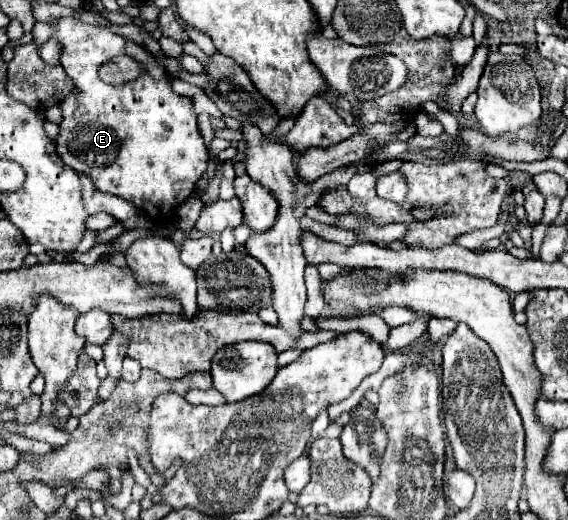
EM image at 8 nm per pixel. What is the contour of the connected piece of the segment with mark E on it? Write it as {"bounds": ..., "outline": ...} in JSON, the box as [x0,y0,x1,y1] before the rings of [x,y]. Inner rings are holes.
{"bounds":[50,16,208,222],"outline":[[[56,16],[50,22],[54,24],[52,38],[62,44],[60,64],[74,84],[74,92],[60,104],[62,122],[58,124],[60,132],[54,140],[60,160],[76,172],[90,176],[98,190],[116,194],[142,208],[154,222],[170,222],[174,216],[176,202],[186,200],[192,194],[198,178],[208,168],[208,150],[198,130],[196,114],[192,112],[192,102],[186,96],[174,94],[170,76],[158,58],[154,58],[148,50],[134,44],[132,40],[118,36],[108,26],[94,26],[82,22],[78,16]],[[120,54],[132,56],[138,62],[146,64],[146,74],[120,86],[104,84],[98,78],[100,64]]]}

